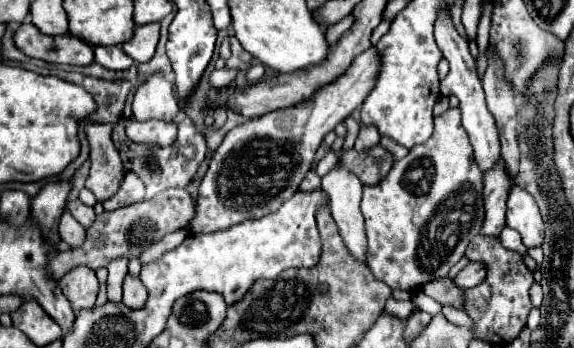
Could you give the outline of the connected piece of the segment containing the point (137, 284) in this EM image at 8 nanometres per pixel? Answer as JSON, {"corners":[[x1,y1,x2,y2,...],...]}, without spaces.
{"corners":[[131,275,125,277,123,281,123,303,129,309,143,309,147,299,147,291,143,289,143,283]]}

